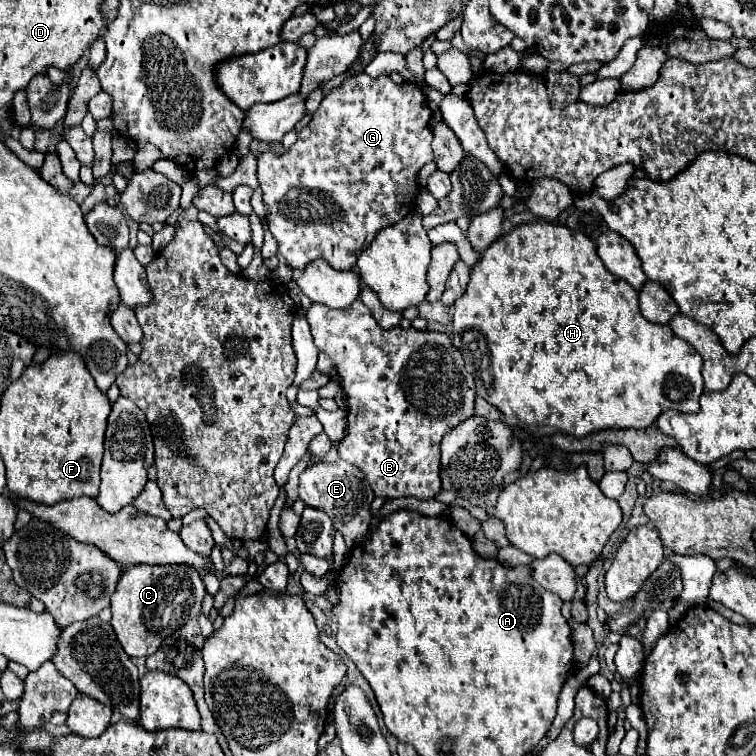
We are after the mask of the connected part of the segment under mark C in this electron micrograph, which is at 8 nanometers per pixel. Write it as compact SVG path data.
M133 566L125 570L117 582L117 590L111 596L111 626L117 634L117 640L121 642L123 650L133 656L151 656L167 636L171 636L171 630L177 630L183 626L183 622L197 618L201 614L201 604L207 590L203 584L203 578L199 570L191 570L191 566Z

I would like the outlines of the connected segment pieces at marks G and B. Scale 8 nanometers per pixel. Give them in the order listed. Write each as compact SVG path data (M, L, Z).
M357 74L357 76L349 78L337 90L325 94L325 98L321 100L317 112L313 114L311 122L299 132L299 138L297 138L297 142L293 144L291 150L287 150L281 156L277 156L273 152L265 152L265 154L259 156L257 180L259 180L259 186L263 190L263 204L265 204L265 210L267 210L269 230L271 230L271 234L275 236L275 240L279 244L279 254L287 260L287 264L293 270L303 270L311 260L317 260L317 258L325 258L337 270L351 270L355 266L355 262L357 262L357 254L361 254L363 248L367 248L367 244L371 244L375 240L375 234L379 230L401 222L413 210L413 198L417 196L417 172L427 162L433 162L433 152L431 152L433 132L429 128L429 118L431 118L431 110L427 106L427 98L425 98L423 90L415 82L395 84L389 76L369 78L367 74Z
M359 298L345 310L333 310L323 304L313 304L307 310L307 322L311 326L315 346L331 358L345 392L347 434L339 442L339 458L355 464L369 480L373 492L381 498L435 498L441 492L441 438L459 422L473 416L475 402L475 380L467 372L463 358L451 344L449 336L427 330L419 332L415 328L405 330L401 326L383 330Z

